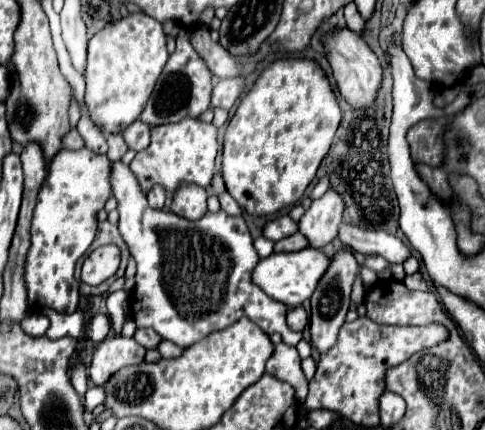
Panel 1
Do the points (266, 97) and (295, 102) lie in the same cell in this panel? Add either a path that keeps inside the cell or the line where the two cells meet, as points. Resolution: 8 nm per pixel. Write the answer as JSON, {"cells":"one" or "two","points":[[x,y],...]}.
{"cells":"one","points":[[267,95]]}

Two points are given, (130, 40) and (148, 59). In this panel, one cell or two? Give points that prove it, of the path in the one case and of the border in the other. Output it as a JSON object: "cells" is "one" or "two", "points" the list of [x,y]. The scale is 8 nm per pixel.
{"cells":"one","points":[[141,64]]}

